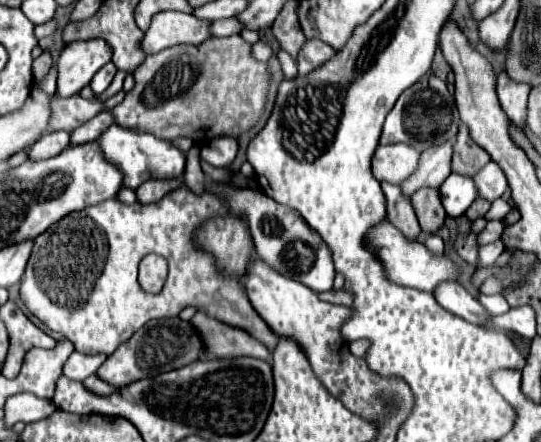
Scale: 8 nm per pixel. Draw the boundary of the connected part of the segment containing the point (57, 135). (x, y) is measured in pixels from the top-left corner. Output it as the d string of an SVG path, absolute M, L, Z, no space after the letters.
M56 130L50 134L44 134L40 140L36 140L28 150L26 156L28 160L44 160L60 154L68 146L68 132Z

